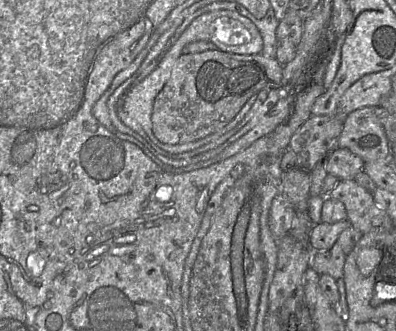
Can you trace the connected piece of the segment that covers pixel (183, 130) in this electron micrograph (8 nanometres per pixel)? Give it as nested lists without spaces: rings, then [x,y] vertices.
[[[220,49],[200,53],[183,53],[175,63],[163,89],[156,96],[151,116],[152,131],[164,144],[183,144],[206,137],[231,122],[243,107],[237,108],[233,99],[251,98],[264,89],[281,89],[282,65],[276,58],[263,54],[235,54]]]

